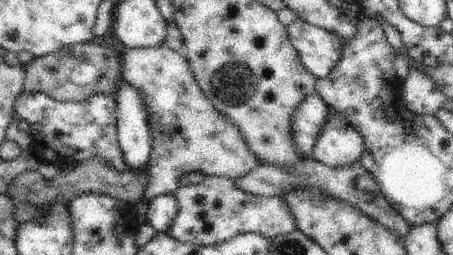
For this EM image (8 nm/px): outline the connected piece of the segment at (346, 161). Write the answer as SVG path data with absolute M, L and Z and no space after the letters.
M329 108L329 118L312 150L312 158L331 168L347 168L360 162L364 138L351 125L347 113L337 114Z

